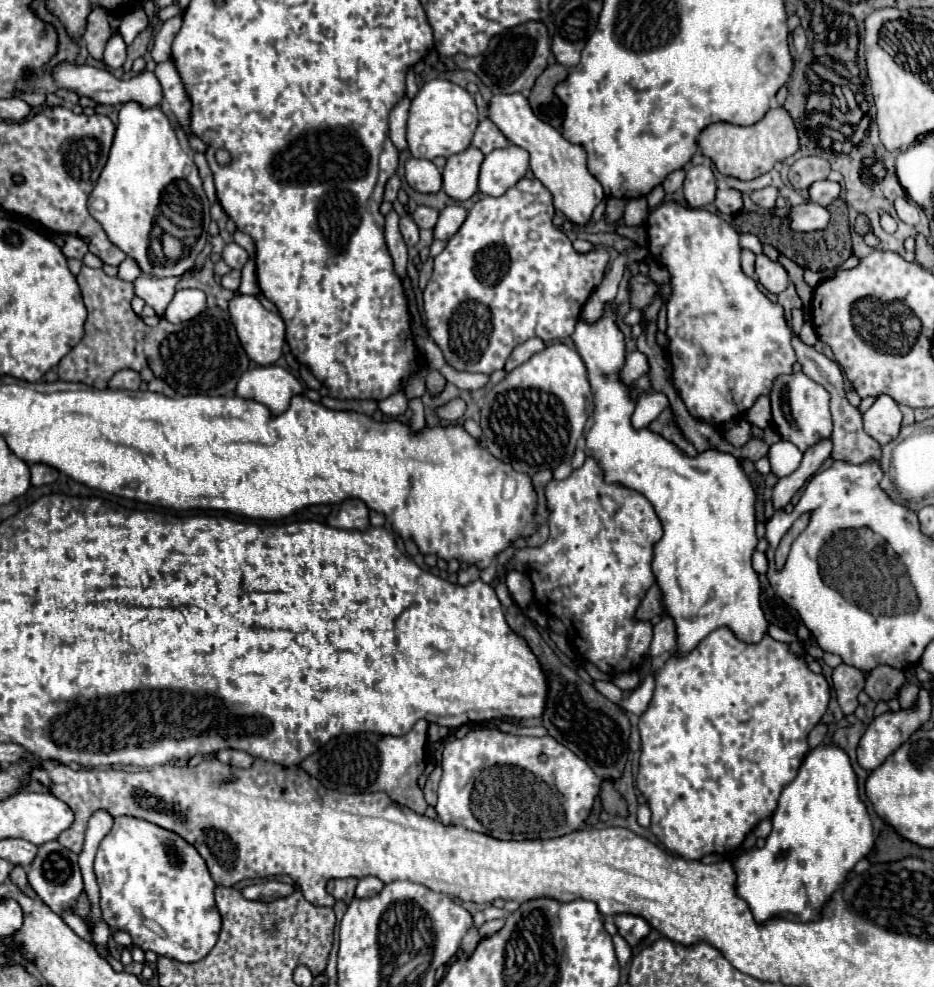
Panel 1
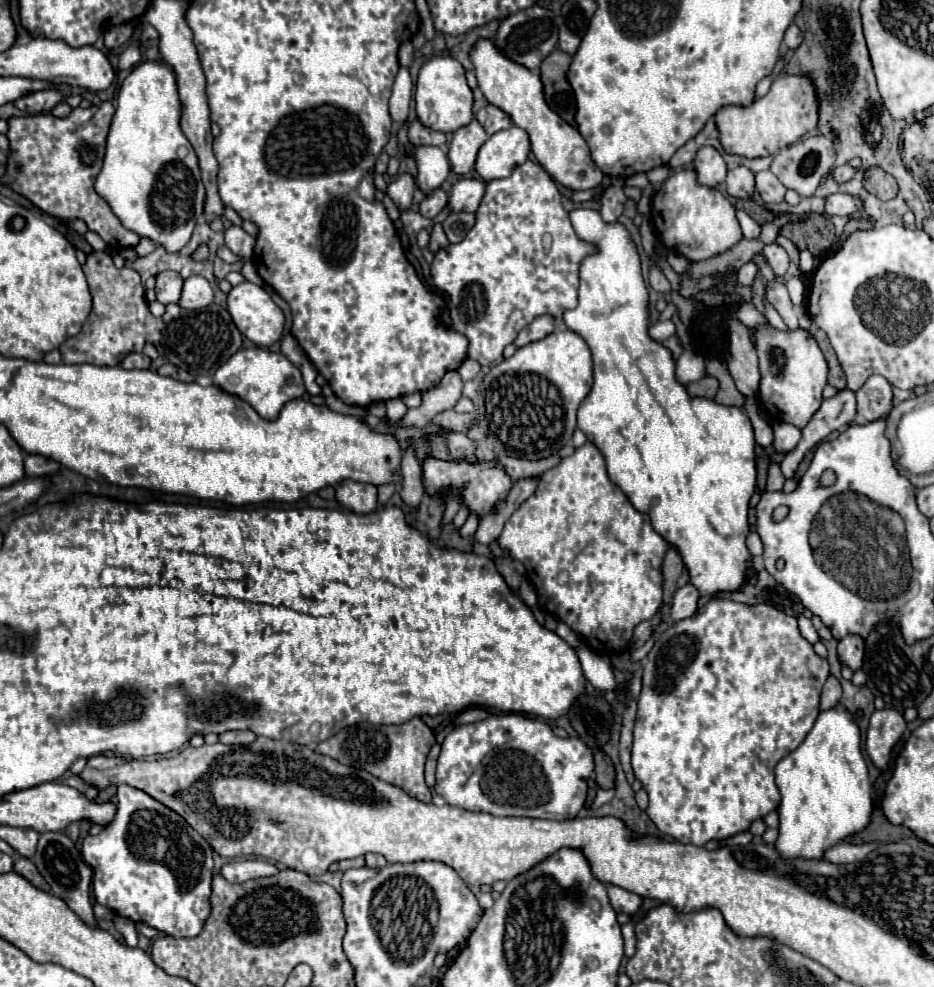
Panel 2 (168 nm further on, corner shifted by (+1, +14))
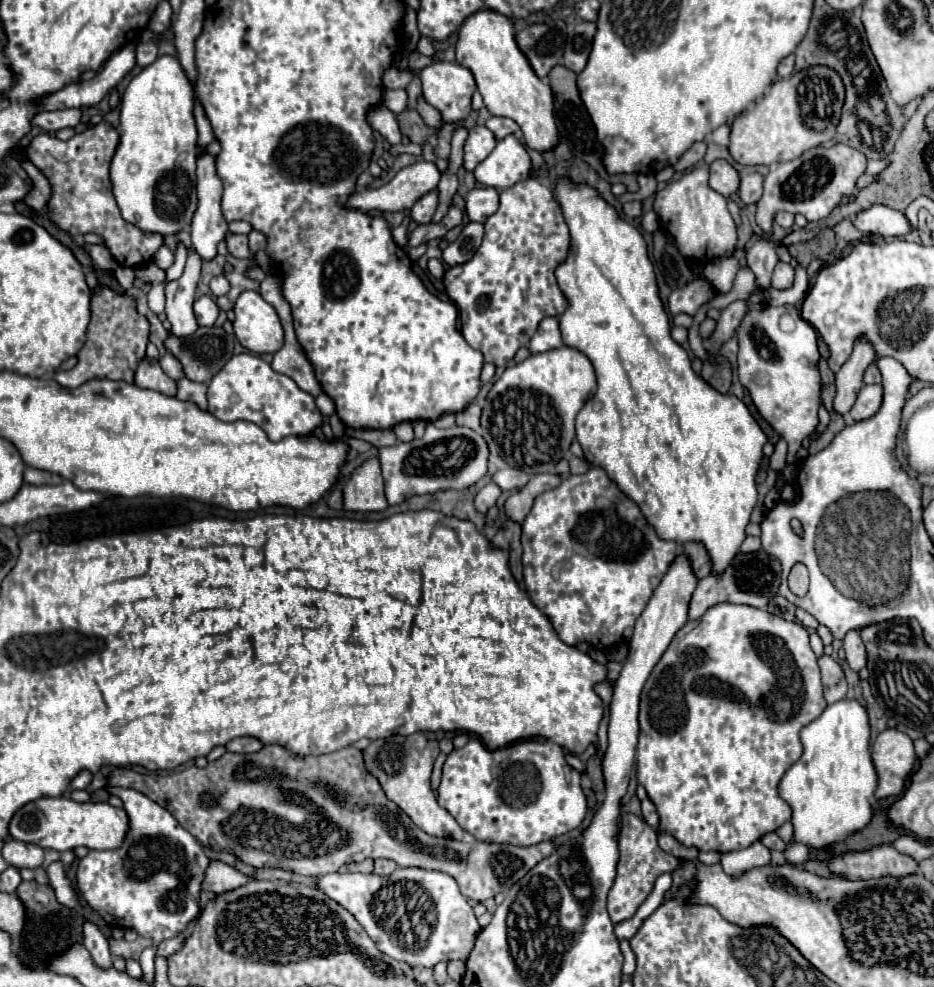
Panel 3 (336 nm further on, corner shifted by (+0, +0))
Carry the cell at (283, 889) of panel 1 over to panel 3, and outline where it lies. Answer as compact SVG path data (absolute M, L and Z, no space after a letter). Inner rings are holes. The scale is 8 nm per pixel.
M211 860L205 870L201 890L213 892L213 894L223 894L223 892L229 892L229 890L235 890L235 888L247 884L247 880L251 880L251 878L241 874L233 866L219 862L219 860Z

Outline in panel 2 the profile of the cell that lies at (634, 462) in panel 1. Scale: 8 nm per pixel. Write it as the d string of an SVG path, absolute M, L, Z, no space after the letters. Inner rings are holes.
M574 210L570 212L570 220L572 220L572 226L578 234L580 240L584 242L594 242L600 252L598 254L592 254L588 256L582 266L580 266L580 292L578 292L578 306L574 310L568 310L564 314L564 322L566 326L580 334L590 352L592 352L592 362L594 362L594 386L590 390L590 394L586 396L586 400L582 402L582 406L578 408L578 428L588 436L588 440L598 446L598 450L602 452L604 460L606 460L606 470L608 470L608 478L628 496L628 500L632 502L634 508L638 510L644 510L644 508L650 508L648 516L652 520L652 526L654 530L670 544L674 546L680 556L682 556L682 562L690 574L690 584L696 586L696 590L700 592L700 596L716 596L716 594L722 594L722 592L734 592L734 590L740 590L744 584L746 584L746 576L748 576L748 570L750 570L750 552L746 548L746 536L750 532L750 524L748 524L748 504L750 504L750 496L754 494L754 488L756 488L756 464L754 464L754 432L752 432L752 424L746 416L744 410L740 408L734 408L734 406L722 406L722 404L716 404L714 400L702 400L702 398L690 398L688 392L684 390L684 386L680 382L676 382L674 378L674 360L672 360L672 354L658 342L650 340L648 336L648 310L646 310L646 304L648 304L648 290L644 286L644 280L642 280L642 272L640 272L640 256L634 248L634 244L630 242L630 236L626 232L626 228L618 222L614 224L604 224L600 214L594 212L594 210Z

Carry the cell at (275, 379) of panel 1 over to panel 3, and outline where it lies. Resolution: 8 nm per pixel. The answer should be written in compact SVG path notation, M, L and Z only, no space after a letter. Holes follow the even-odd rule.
M255 354L233 356L223 370L209 382L209 412L221 422L247 420L265 430L277 442L285 436L309 436L323 424L323 414L315 406L315 398L303 392L289 376L273 372L273 368Z

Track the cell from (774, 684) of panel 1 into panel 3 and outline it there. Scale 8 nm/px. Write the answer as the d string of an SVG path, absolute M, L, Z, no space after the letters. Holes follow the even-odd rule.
M727 602L711 606L697 620L689 620L675 634L675 638L671 640L669 648L661 656L659 664L653 668L641 692L641 712L639 712L641 734L639 734L639 746L637 746L637 780L647 790L651 802L657 806L657 812L661 818L659 830L675 836L685 846L695 846L701 852L741 850L751 846L765 834L775 832L783 822L791 818L791 806L779 796L777 786L783 774L791 768L791 764L795 764L803 754L803 746L799 740L801 728L805 728L811 720L815 720L825 706L827 702L823 698L823 684L821 684L821 672L817 666L817 656L813 654L809 646L809 634L801 624L779 618L767 610L741 606L741 604L727 604Z

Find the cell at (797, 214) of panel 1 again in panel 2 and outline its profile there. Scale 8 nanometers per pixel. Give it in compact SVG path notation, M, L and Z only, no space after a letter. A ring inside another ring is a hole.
M830 194L830 196L826 196L824 208L826 208L828 216L834 216L834 214L852 216L854 212L858 212L862 208L862 202L850 194Z

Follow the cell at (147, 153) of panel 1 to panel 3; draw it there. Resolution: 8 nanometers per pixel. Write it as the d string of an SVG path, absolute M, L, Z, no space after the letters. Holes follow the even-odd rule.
M159 56L129 82L121 98L121 142L111 162L113 194L121 216L143 228L143 232L175 234L191 226L195 212L195 162L197 162L197 128L195 128L195 86L187 78L177 56Z

